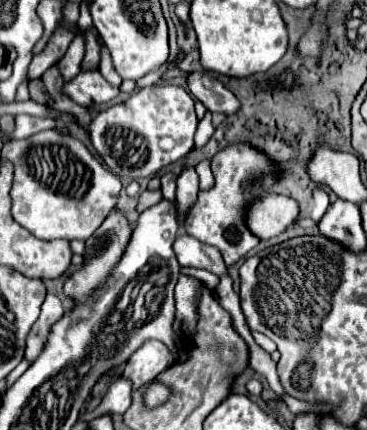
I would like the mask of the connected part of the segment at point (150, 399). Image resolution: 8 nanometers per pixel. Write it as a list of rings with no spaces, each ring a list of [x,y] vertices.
[[[151,382],[151,386],[147,388],[147,392],[143,394],[143,402],[149,406],[149,408],[157,408],[157,406],[161,406],[161,404],[165,404],[169,398],[171,398],[171,388],[169,386],[165,386],[163,382]]]

